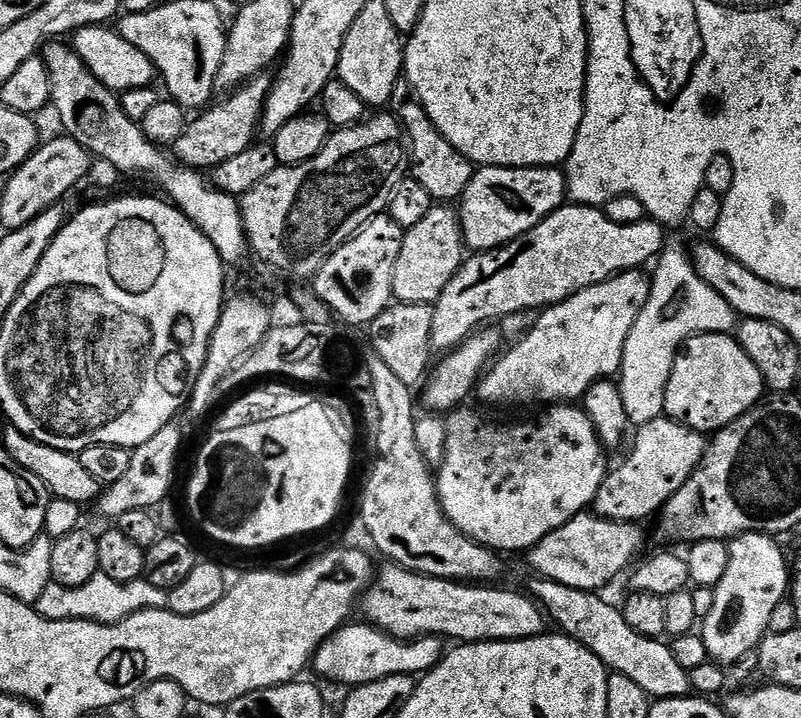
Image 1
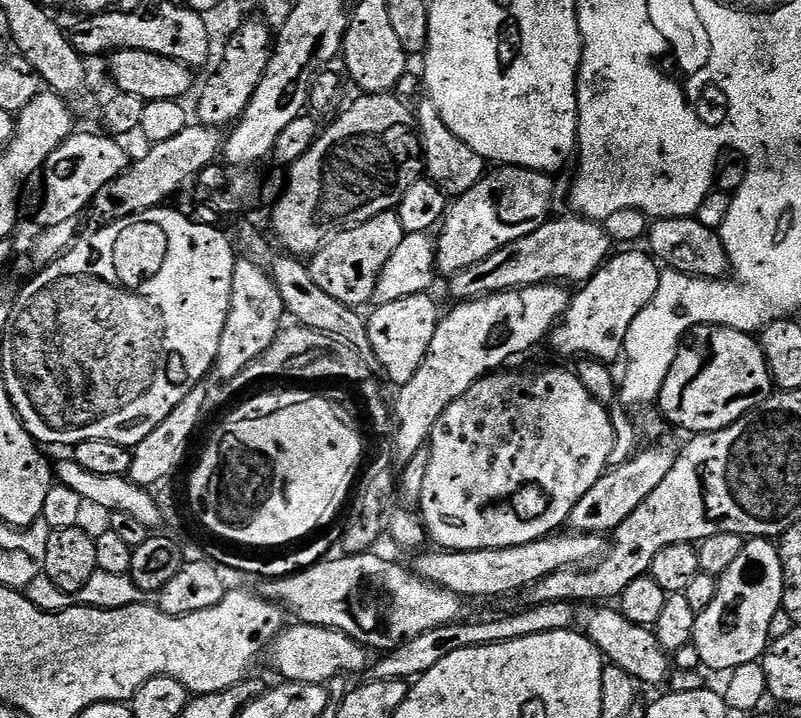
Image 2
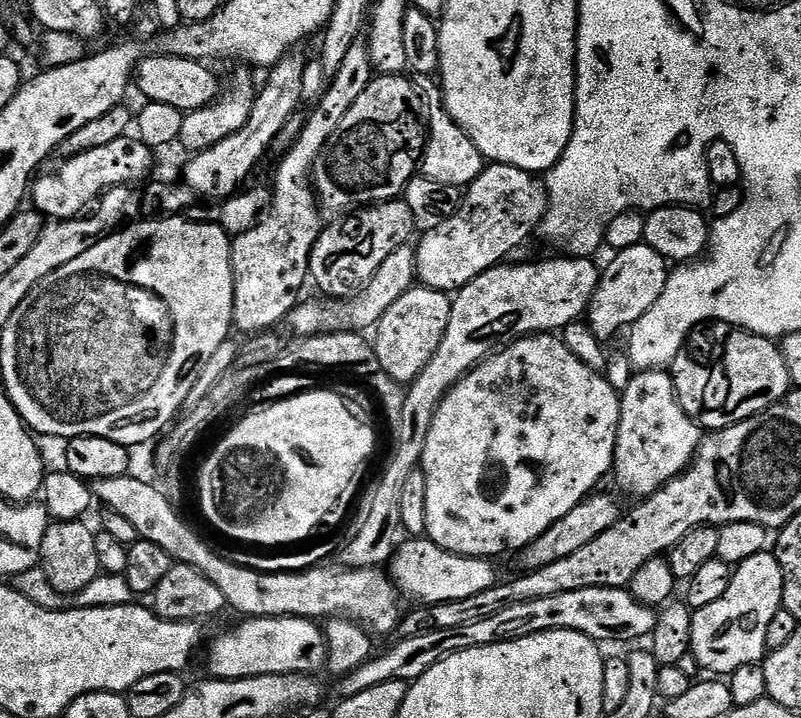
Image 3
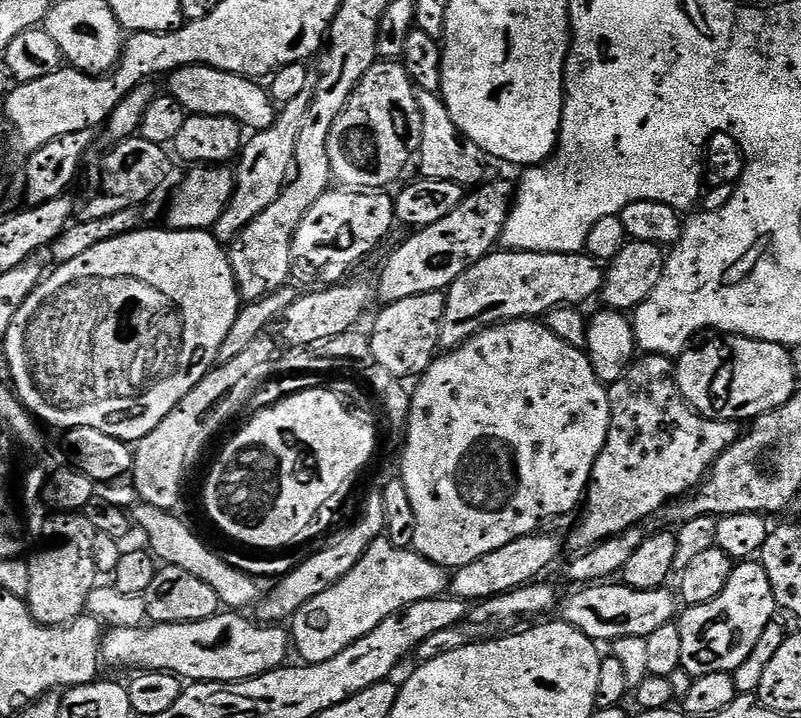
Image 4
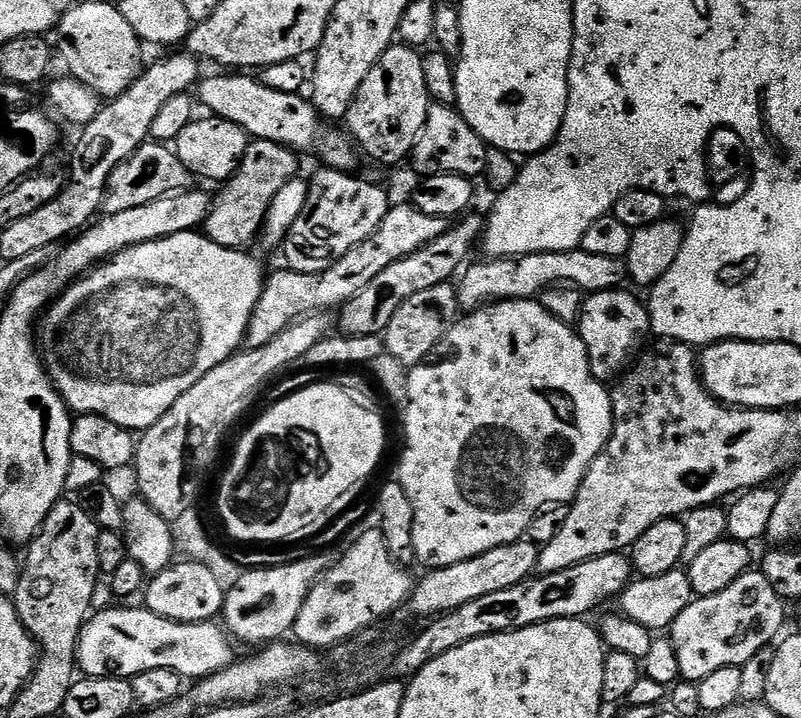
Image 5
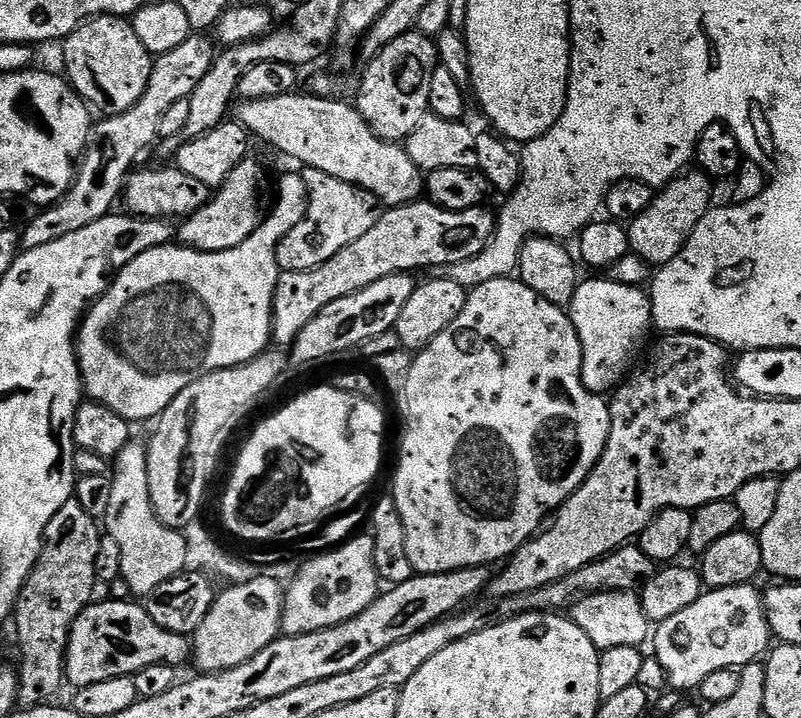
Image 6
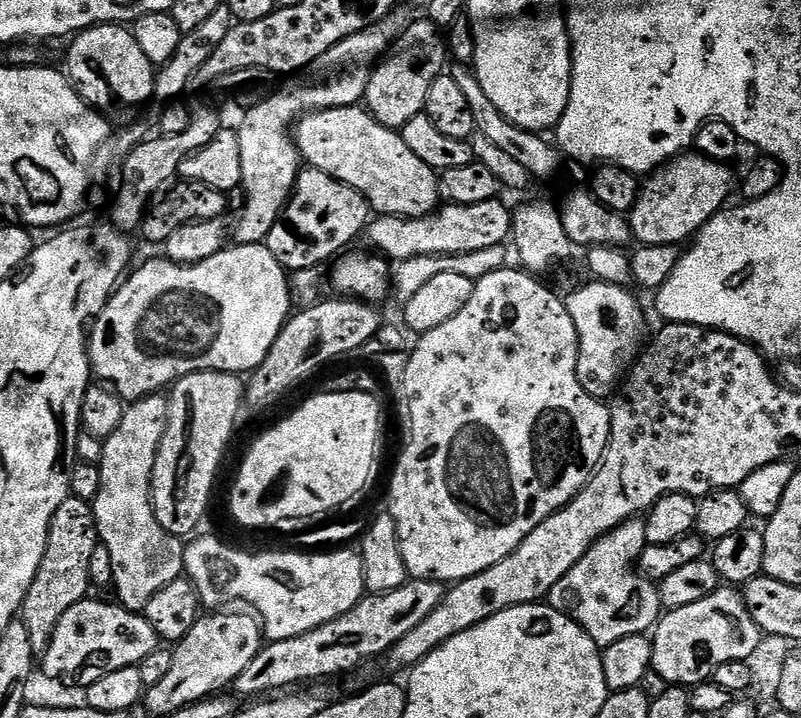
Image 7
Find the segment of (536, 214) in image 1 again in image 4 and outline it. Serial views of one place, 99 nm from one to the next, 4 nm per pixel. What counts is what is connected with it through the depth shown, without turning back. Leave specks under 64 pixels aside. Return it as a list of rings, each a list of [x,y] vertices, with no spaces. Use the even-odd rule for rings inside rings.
[[[495,180],[479,185],[473,196],[472,193],[465,195],[458,210],[450,210],[442,222],[413,231],[413,236],[397,246],[380,276],[378,300],[381,305],[414,298],[414,294],[444,292],[463,272],[500,244],[500,235],[512,213],[514,184],[513,181],[511,184],[508,180]]]

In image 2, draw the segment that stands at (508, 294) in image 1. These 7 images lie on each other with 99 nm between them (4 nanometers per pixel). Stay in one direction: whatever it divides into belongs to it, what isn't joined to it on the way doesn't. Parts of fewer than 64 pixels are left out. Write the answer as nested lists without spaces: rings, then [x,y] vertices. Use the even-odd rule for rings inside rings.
[[[583,218],[575,219],[549,219],[538,230],[526,234],[526,238],[518,238],[494,250],[494,254],[482,258],[482,262],[457,272],[450,280],[453,301],[467,302],[475,300],[477,296],[509,292],[512,288],[532,288],[536,284],[569,282],[568,280],[588,281],[604,265],[614,244],[599,223]]]

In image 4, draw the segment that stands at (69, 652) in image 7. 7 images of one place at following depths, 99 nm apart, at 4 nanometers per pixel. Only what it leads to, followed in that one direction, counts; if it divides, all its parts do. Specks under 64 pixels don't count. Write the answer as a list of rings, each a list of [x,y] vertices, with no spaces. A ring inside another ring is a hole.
[[[221,610],[216,615],[185,624],[158,624],[138,628],[113,627],[112,633],[105,635],[102,640],[102,656],[105,661],[117,664],[120,668],[136,668],[132,670],[151,670],[153,672],[173,672],[185,682],[201,680],[221,680],[224,684],[232,684],[236,680],[250,680],[281,667],[288,656],[288,648],[293,647],[294,640],[289,629],[277,626],[272,622],[257,622],[247,620],[247,615],[236,610]]]

